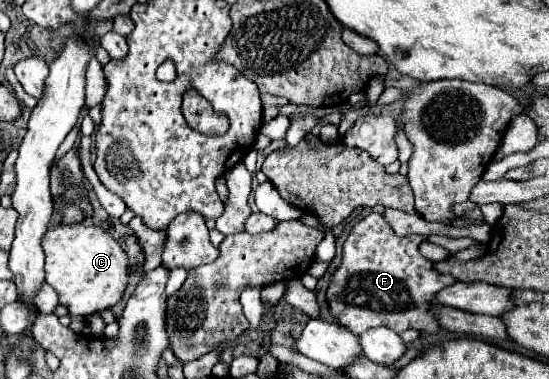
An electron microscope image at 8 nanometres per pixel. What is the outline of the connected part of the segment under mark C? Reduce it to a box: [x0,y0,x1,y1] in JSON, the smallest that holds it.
[43,225,129,317]

